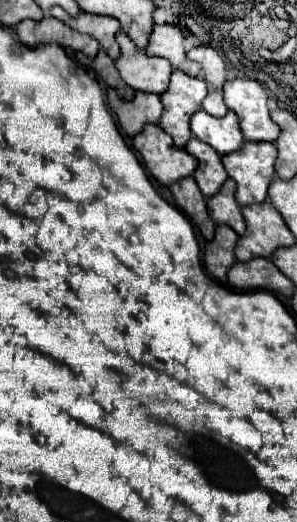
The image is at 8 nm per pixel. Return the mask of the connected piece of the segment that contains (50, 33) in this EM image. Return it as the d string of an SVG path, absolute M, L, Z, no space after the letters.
M43 17L39 21L25 19L17 25L17 37L27 47L37 47L43 43L57 43L61 47L71 47L75 51L83 51L87 57L95 57L99 43L91 35L83 35L67 27L55 17Z

